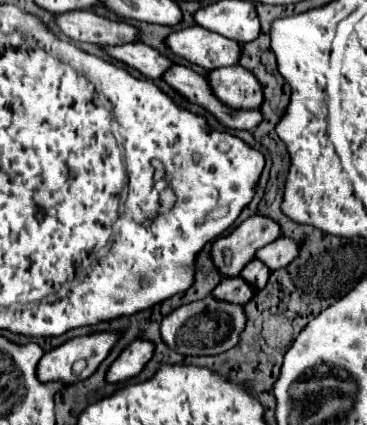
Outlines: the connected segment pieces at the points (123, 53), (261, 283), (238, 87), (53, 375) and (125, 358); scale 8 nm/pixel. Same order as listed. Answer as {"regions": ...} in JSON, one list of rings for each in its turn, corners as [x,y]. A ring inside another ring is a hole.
{"regions":[[[[124,44],[124,46],[116,46],[116,48],[106,48],[106,52],[110,56],[114,56],[116,60],[126,62],[128,66],[136,68],[138,72],[142,72],[146,78],[158,80],[164,76],[164,72],[168,68],[172,68],[172,60],[162,56],[156,48],[148,46],[148,44]]],[[[252,260],[244,266],[244,270],[240,272],[240,276],[244,276],[246,282],[250,282],[256,290],[262,290],[268,282],[268,276],[270,276],[270,268],[266,268],[266,264],[262,264],[260,260]]],[[[238,64],[212,70],[208,82],[214,94],[230,108],[260,108],[260,102],[264,102],[256,76]]],[[[100,332],[68,340],[40,358],[36,376],[40,382],[62,382],[66,386],[86,380],[96,372],[98,364],[108,356],[118,338],[120,336],[116,332]],[[78,360],[86,360],[86,368],[80,374],[74,374],[72,366]]],[[[134,340],[120,352],[120,356],[110,366],[108,376],[106,376],[108,382],[122,382],[122,380],[136,376],[146,366],[146,362],[152,358],[152,354],[154,354],[152,342]]]]}

